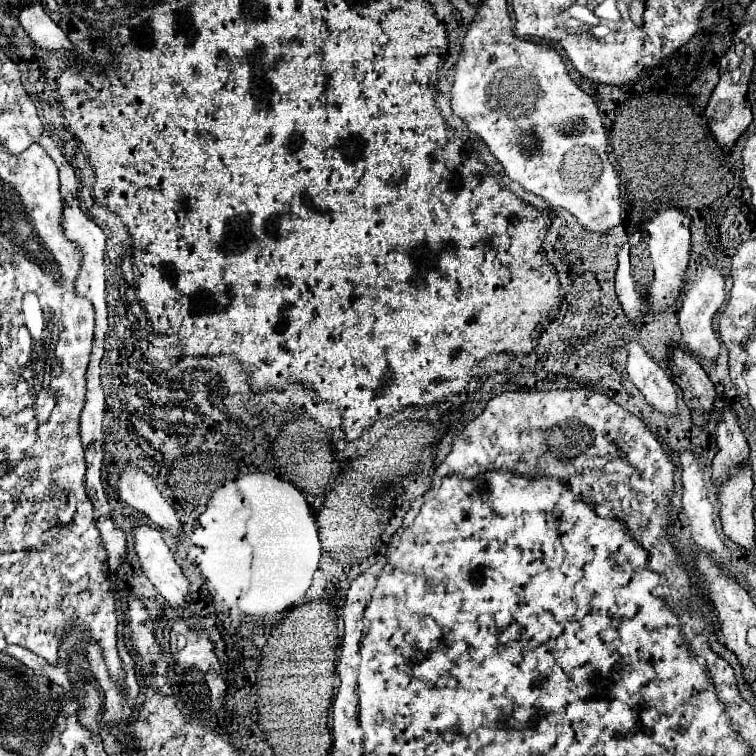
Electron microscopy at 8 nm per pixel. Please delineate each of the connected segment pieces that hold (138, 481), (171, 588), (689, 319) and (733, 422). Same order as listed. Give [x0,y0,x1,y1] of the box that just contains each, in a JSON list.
[[117,464,181,536],[133,520,189,614],[679,264,725,358],[713,408,749,486]]

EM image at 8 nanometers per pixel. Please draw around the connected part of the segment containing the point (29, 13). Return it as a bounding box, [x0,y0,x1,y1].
[17,2,71,52]

